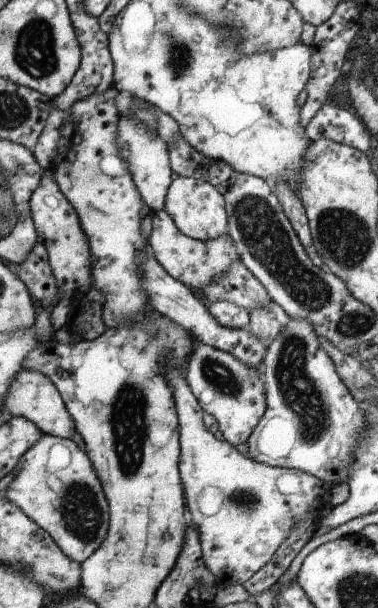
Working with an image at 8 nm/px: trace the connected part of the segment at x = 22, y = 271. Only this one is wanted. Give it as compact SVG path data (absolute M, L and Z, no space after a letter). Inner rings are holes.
M35 242L25 261L20 263L16 269L19 277L29 286L35 299L44 309L51 310L56 305L58 289L50 266L48 251L43 242Z

